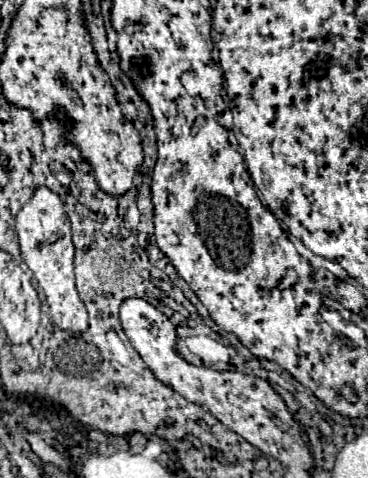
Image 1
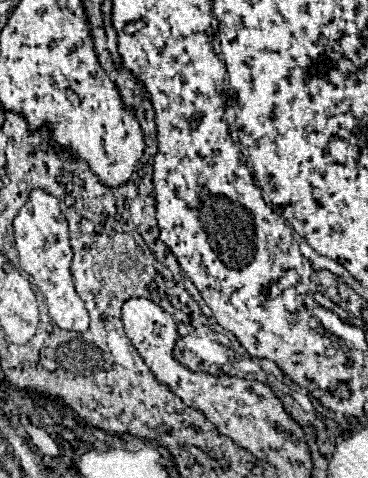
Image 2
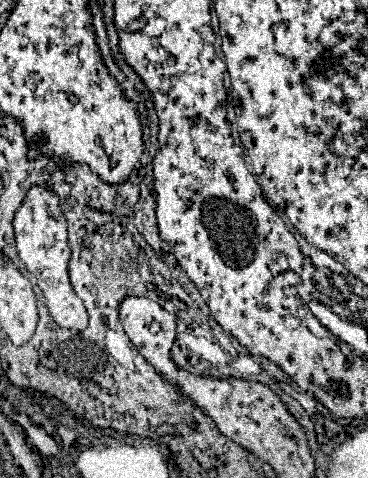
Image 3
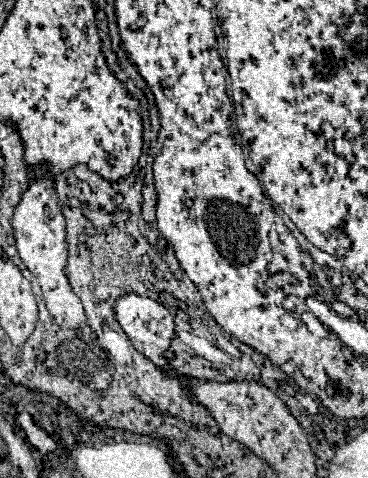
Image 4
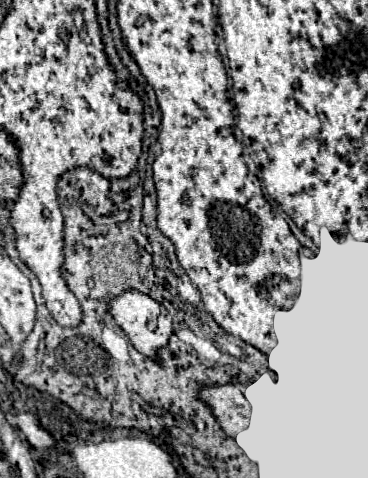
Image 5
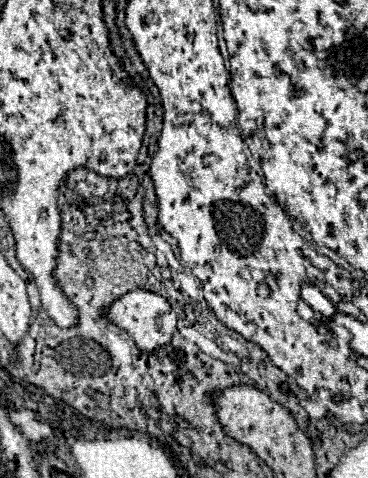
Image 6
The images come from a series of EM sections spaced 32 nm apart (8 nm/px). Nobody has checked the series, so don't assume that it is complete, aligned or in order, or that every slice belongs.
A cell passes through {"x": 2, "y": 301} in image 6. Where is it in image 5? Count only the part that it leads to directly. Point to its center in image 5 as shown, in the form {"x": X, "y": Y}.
{"x": 11, "y": 291}

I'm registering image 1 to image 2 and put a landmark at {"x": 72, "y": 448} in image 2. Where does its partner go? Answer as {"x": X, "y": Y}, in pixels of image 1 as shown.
{"x": 71, "y": 453}

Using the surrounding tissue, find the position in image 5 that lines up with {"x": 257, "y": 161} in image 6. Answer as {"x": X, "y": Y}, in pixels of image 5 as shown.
{"x": 257, "y": 164}

